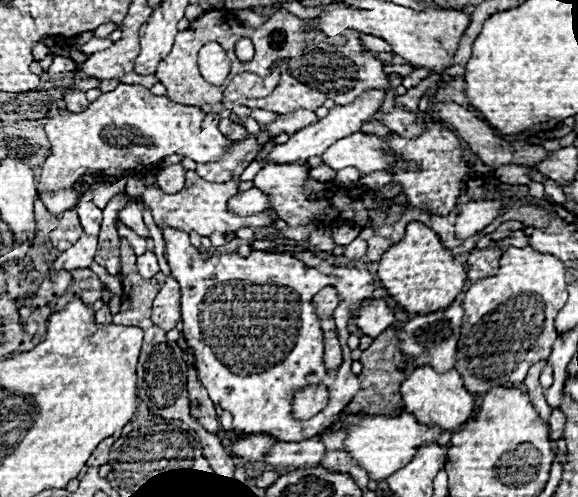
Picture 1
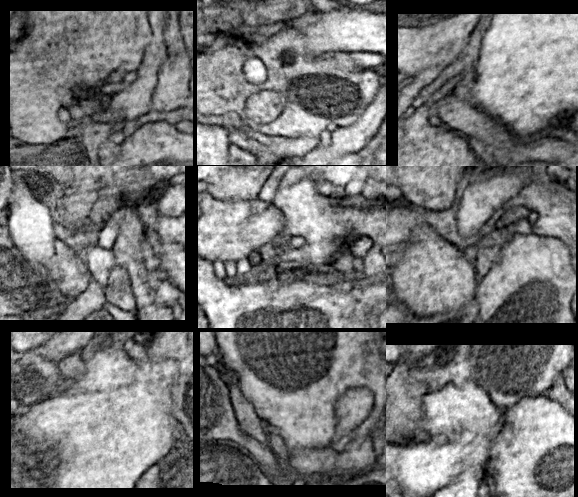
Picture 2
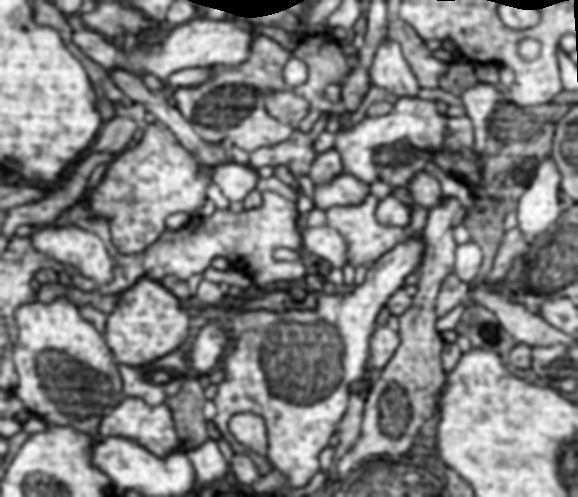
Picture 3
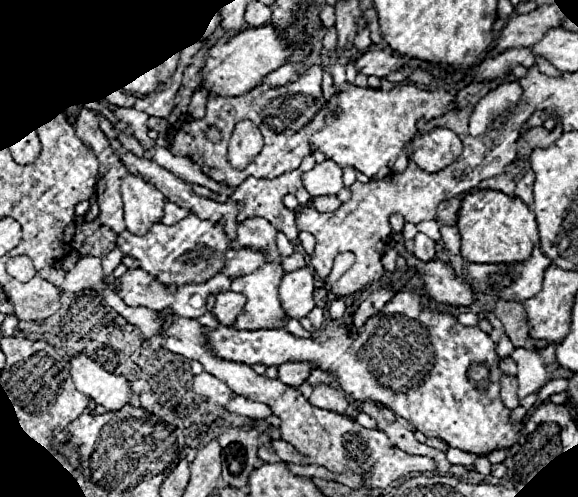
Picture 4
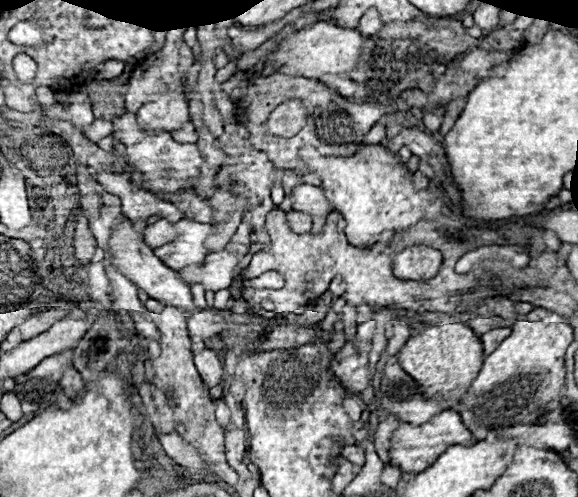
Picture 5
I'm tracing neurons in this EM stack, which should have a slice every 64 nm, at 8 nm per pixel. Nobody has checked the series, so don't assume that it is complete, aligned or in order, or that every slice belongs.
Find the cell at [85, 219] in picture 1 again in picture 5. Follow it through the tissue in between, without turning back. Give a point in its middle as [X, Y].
[100, 282]

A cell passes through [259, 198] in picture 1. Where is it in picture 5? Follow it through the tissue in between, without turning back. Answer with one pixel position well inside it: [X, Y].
[215, 273]

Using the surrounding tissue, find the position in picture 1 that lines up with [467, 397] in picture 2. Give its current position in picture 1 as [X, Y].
[441, 379]

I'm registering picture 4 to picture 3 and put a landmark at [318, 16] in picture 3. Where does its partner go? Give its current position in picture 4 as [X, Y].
[158, 106]

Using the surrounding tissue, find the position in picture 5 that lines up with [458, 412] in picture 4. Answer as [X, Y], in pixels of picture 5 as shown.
[291, 464]

